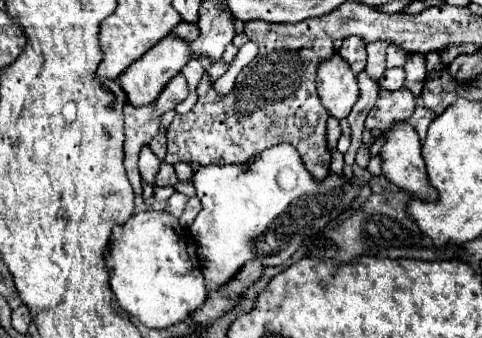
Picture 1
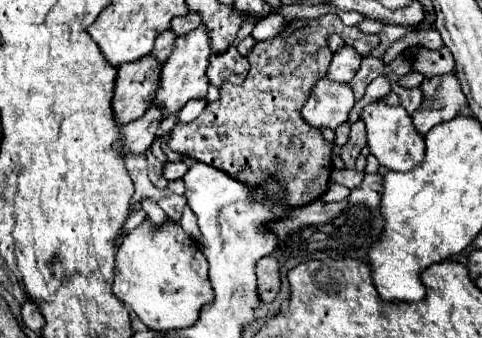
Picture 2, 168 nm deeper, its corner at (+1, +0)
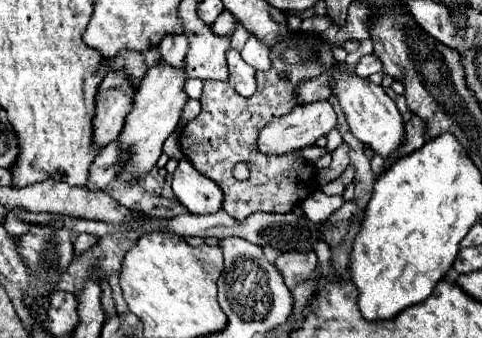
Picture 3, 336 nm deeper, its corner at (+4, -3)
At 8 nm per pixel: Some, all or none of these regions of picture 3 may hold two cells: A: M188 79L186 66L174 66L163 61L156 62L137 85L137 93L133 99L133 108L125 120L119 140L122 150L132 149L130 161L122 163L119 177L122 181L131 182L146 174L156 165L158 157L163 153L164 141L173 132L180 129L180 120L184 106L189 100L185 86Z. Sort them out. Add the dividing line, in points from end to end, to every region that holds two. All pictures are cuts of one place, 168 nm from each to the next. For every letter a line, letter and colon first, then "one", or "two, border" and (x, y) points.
A: one

